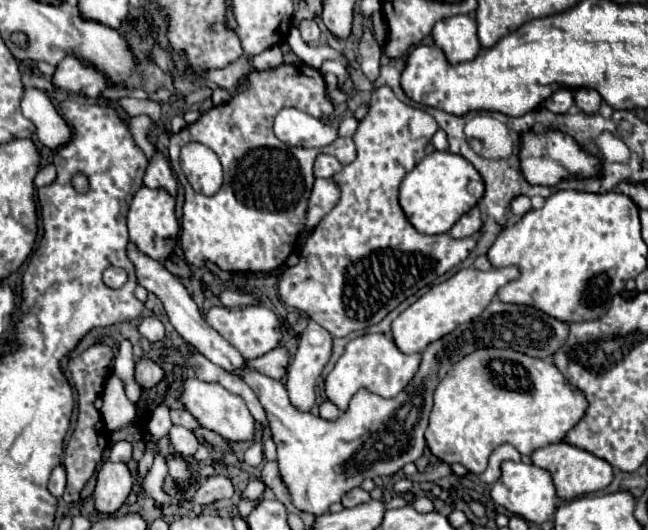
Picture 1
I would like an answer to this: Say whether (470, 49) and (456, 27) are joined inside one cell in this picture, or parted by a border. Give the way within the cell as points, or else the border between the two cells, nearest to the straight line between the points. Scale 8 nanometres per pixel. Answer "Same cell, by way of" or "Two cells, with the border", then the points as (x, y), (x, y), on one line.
Same cell, by way of (466, 48)

